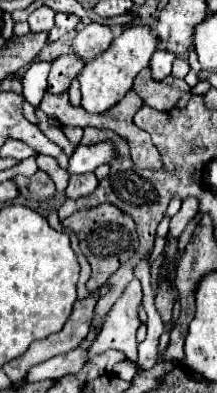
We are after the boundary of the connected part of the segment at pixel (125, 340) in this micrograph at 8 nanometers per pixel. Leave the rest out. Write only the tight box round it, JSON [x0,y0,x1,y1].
[87,278,141,360]

